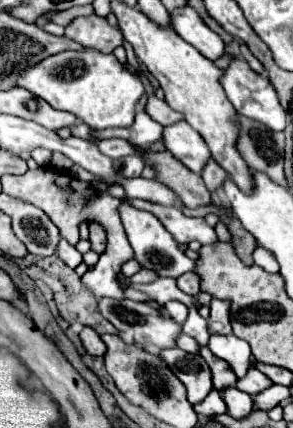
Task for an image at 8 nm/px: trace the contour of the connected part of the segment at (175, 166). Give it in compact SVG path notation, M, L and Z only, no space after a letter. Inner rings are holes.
M148 153L148 163L156 171L156 179L168 185L174 193L180 195L184 207L196 209L200 205L210 205L210 191L206 189L198 173L190 173L186 165L170 157L170 153Z

